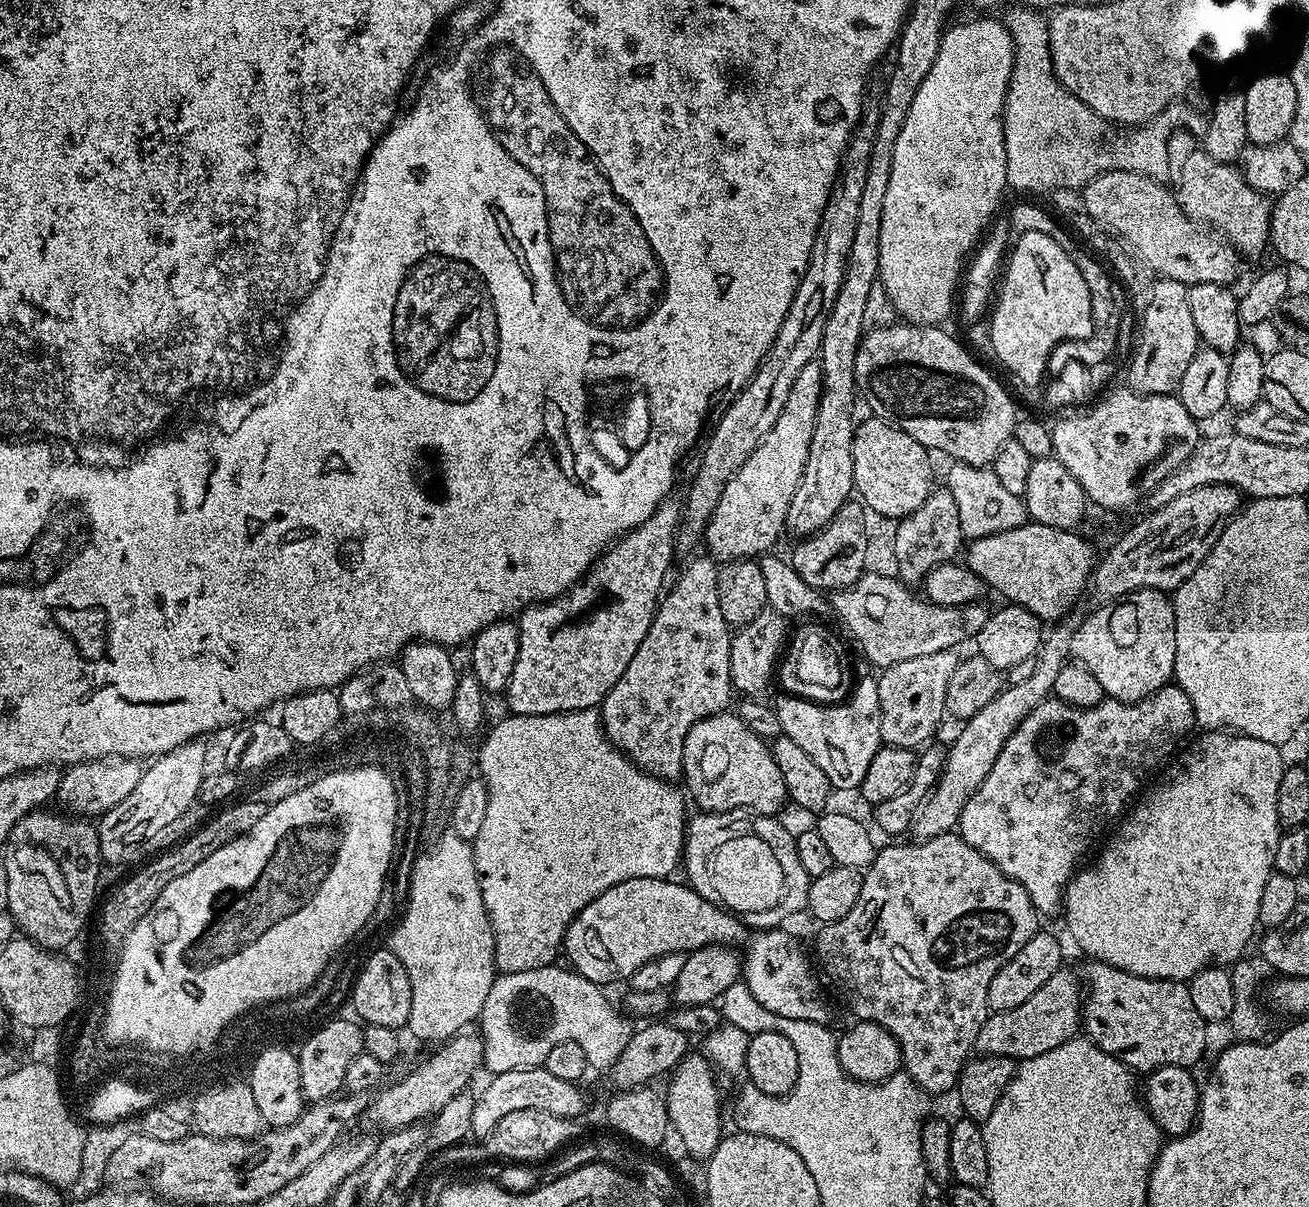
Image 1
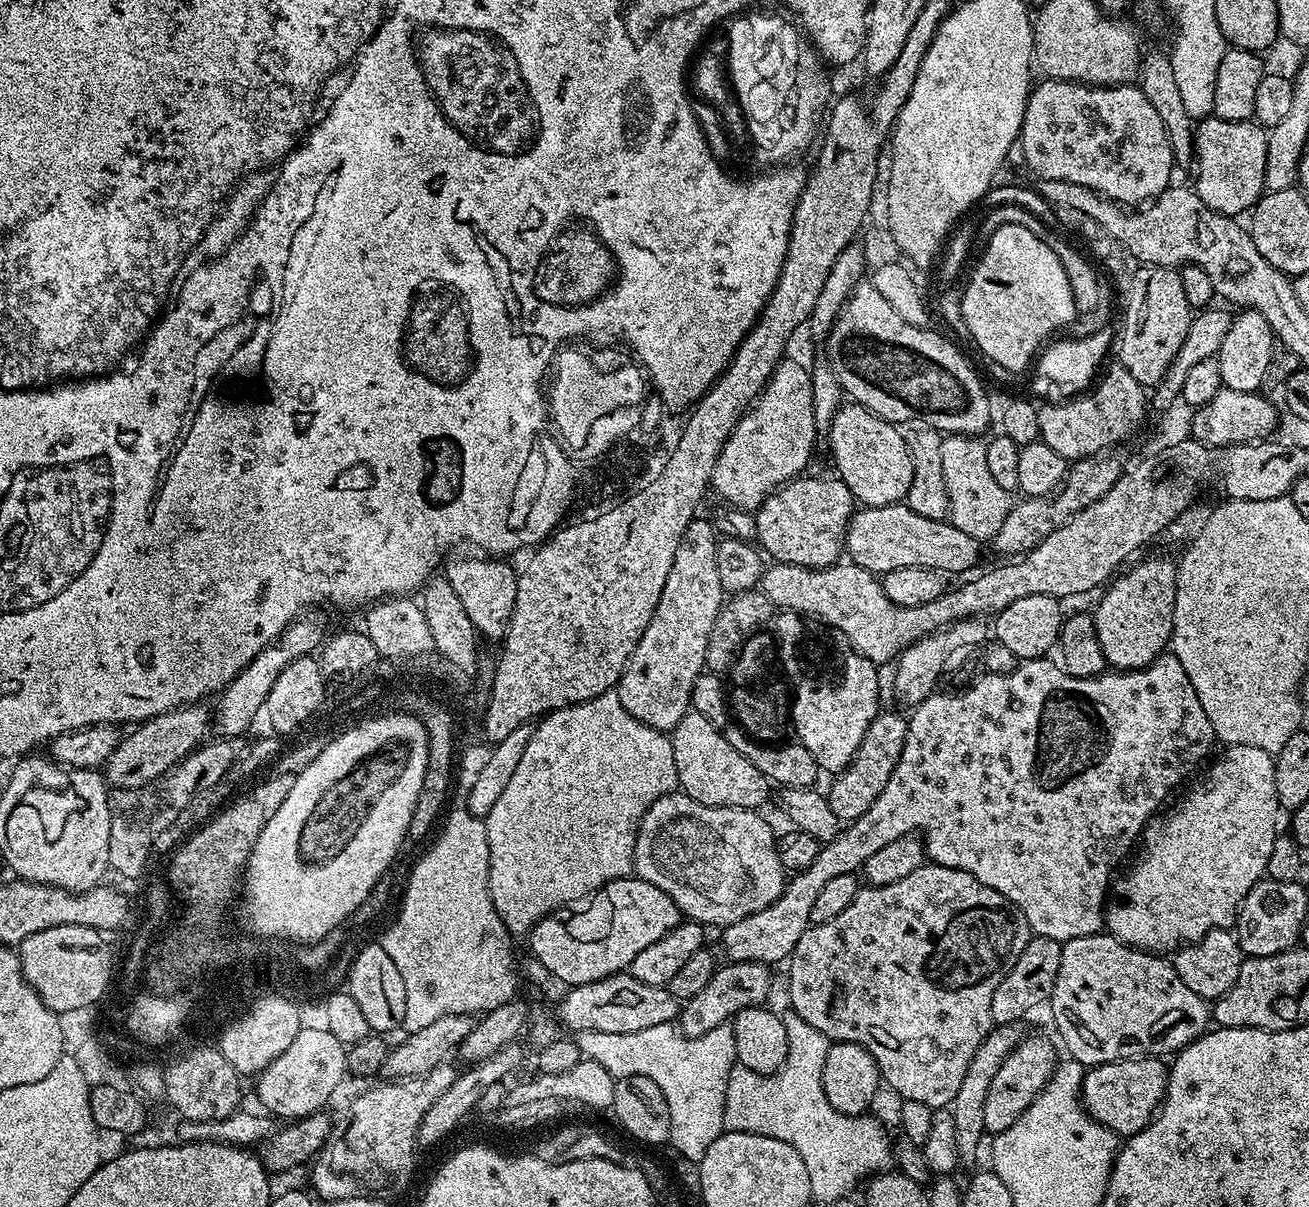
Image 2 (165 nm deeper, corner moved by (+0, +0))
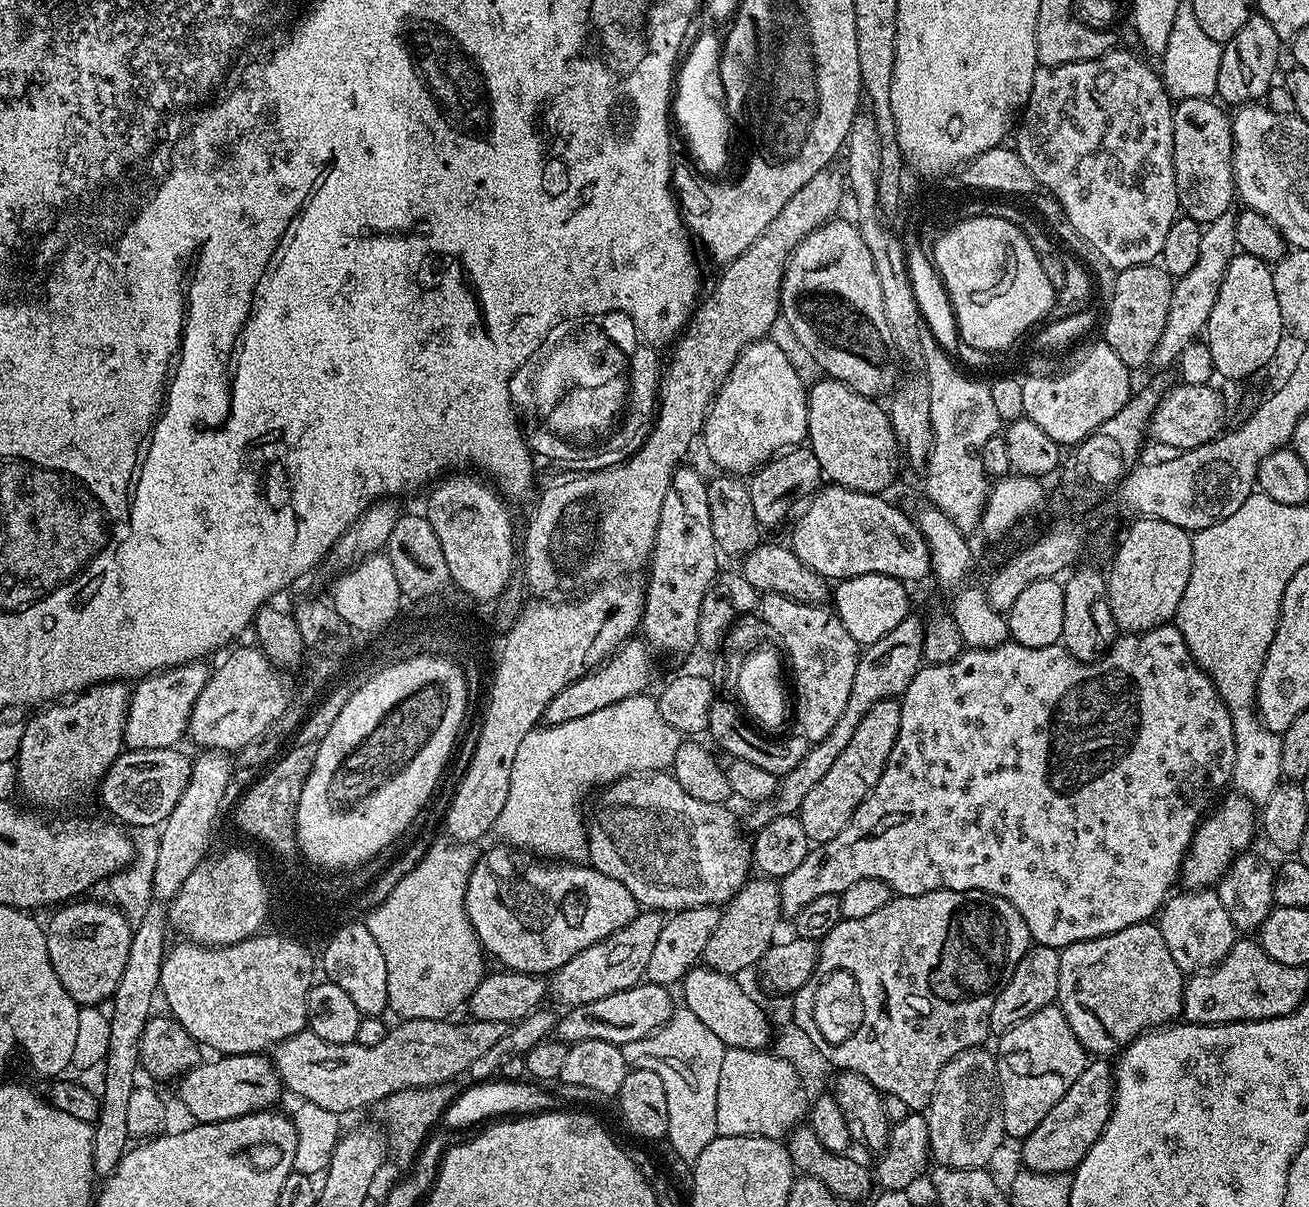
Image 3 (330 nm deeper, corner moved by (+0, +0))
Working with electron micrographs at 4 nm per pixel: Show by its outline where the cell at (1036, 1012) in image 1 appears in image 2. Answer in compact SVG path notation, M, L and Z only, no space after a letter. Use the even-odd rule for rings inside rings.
M1017 1022L1015 1024L998 1024L989 1032L982 1046L974 1052L974 1058L970 1058L970 1066L966 1070L966 1078L962 1078L962 1086L951 1105L954 1114L954 1128L958 1130L958 1154L960 1164L972 1164L976 1160L976 1151L980 1148L980 1139L986 1136L984 1130L984 1107L986 1106L986 1090L990 1082L994 1082L994 1074L998 1074L998 1066L1006 1062L1006 1058L1014 1051L1020 1041L1025 1039L1025 1025Z

